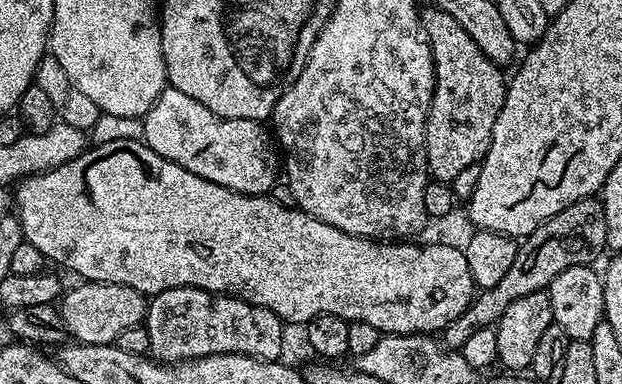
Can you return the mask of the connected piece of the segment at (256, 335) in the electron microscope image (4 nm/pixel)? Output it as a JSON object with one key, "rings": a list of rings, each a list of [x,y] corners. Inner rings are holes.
{"rings":[[[181,286],[180,288],[172,288],[165,290],[159,294],[153,295],[149,299],[146,308],[145,328],[148,332],[148,344],[150,345],[150,354],[159,362],[167,364],[177,364],[185,362],[188,358],[203,358],[204,356],[212,356],[213,354],[243,354],[249,358],[259,358],[265,362],[277,362],[283,357],[282,355],[282,329],[284,323],[282,319],[276,316],[276,312],[272,312],[267,306],[253,306],[250,302],[244,301],[242,298],[232,298],[229,294],[213,294],[207,290],[201,290],[195,286]]]}

